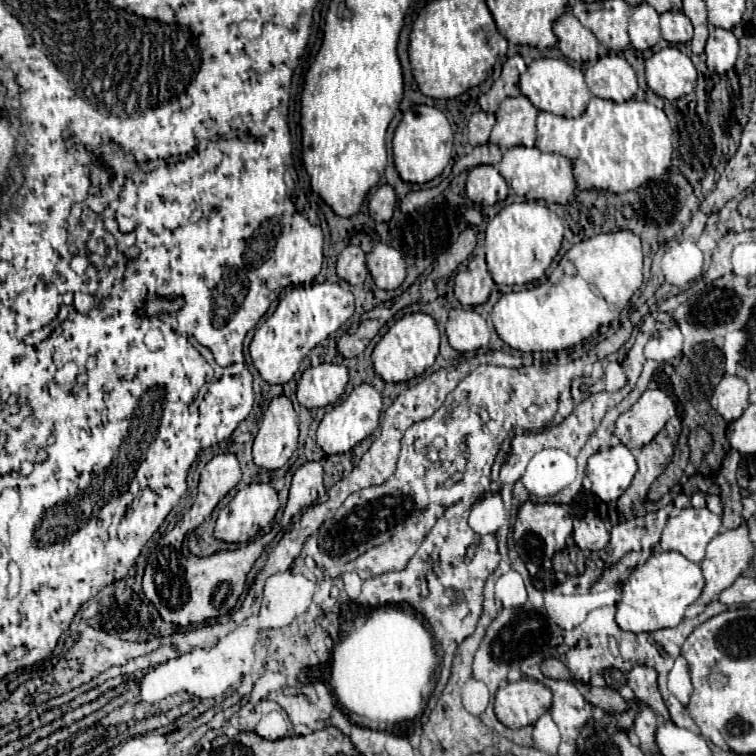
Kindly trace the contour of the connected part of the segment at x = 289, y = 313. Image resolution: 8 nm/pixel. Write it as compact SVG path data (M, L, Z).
M309 284L297 286L287 292L273 316L269 316L257 330L249 344L249 354L253 366L259 370L261 378L269 384L287 384L301 360L329 334L333 334L349 316L353 314L353 294L339 284Z

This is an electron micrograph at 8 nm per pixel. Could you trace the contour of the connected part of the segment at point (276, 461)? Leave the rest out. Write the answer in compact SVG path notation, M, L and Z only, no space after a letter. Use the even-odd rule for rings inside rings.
M273 398L253 442L253 460L265 470L277 470L287 464L297 448L299 418L289 398Z

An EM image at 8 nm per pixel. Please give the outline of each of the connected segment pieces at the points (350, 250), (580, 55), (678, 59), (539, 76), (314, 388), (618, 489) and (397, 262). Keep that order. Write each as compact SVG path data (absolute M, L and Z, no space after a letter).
M347 246L337 258L337 276L353 286L365 282L365 252L359 246Z
M565 14L553 26L559 38L559 50L573 62L589 62L597 58L599 42L573 14Z
M667 46L647 58L645 70L649 88L665 100L679 100L687 96L693 92L697 82L697 70L691 58L675 46Z
M539 58L533 60L527 68L527 72L519 80L519 90L539 112L551 112L565 118L579 118L585 112L585 106L591 98L591 92L585 84L583 72L575 66L571 66L565 60L557 58Z
M319 364L307 368L297 384L297 402L305 408L323 408L335 404L345 392L349 370L343 364Z
M623 444L595 452L587 464L587 478L593 484L591 490L603 502L617 500L631 484L635 472L637 472L637 462L631 450Z
M377 244L367 254L367 268L373 282L381 290L395 290L403 284L407 268L403 256L389 244Z

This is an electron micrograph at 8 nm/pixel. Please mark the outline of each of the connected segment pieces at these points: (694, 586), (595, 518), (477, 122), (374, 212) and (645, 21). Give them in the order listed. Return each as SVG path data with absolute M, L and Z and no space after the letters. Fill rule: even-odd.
M655 552L641 568L631 570L625 578L615 620L623 630L635 634L677 626L683 620L685 610L701 596L703 586L705 578L699 564L687 560L681 552Z
M588 511L573 530L573 540L581 550L601 550L609 544L609 532L603 520L593 511Z
M487 112L473 114L471 120L469 120L469 144L471 146L487 144L493 124L495 124L495 116L493 114L487 114Z
M385 184L381 186L369 200L369 214L375 222L389 222L393 216L393 210L397 206L397 198L395 198L395 190Z
M643 2L641 6L635 6L629 22L629 38L635 50L649 50L661 38L659 14L647 2Z

